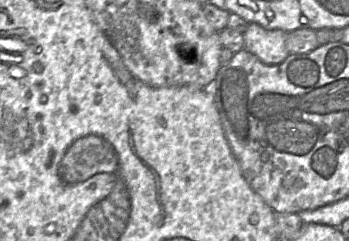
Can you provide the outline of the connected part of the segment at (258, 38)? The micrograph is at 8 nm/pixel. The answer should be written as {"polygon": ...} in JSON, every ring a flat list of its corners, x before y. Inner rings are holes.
{"polygon":[[250,23,243,33,243,49,267,65,276,65,290,55,285,44,286,37,287,33,282,30,269,30,257,23]]}

